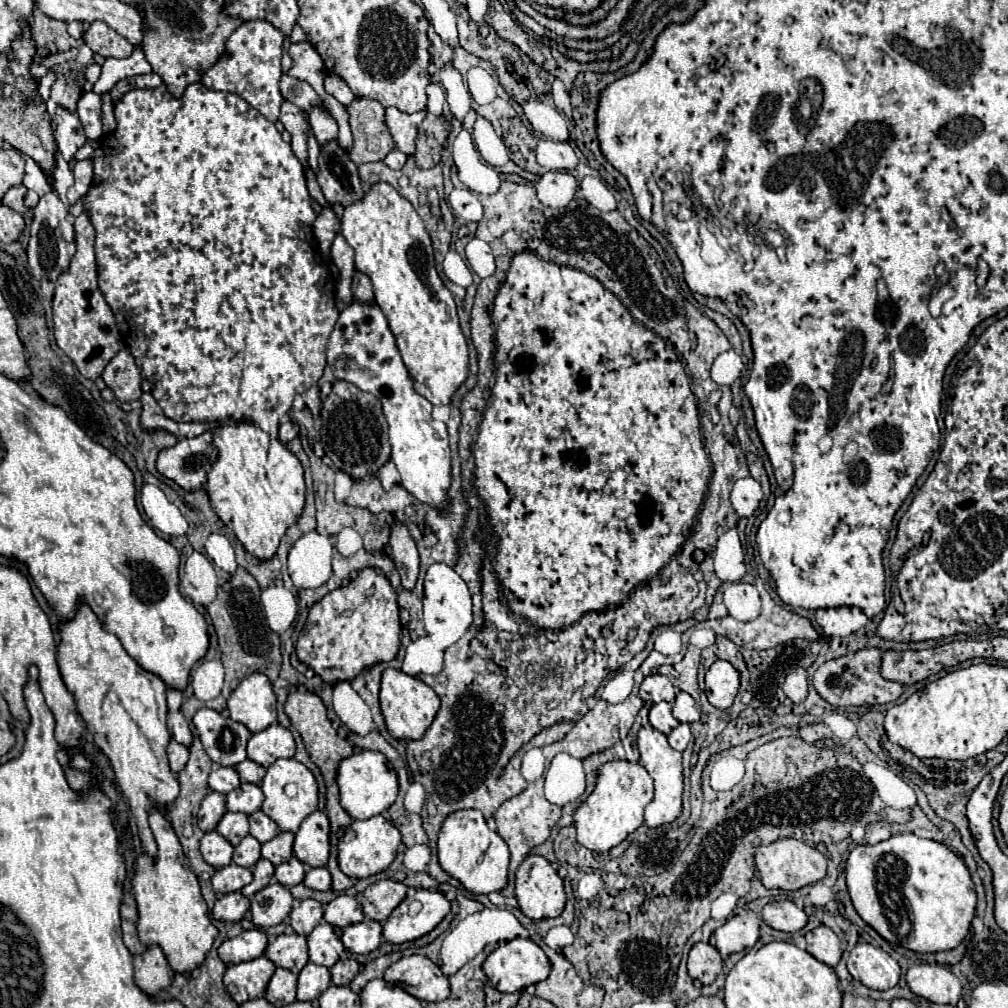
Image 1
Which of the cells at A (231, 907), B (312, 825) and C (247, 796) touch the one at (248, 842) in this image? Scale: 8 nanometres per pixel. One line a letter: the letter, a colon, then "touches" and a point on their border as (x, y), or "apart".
A: apart
B: apart
C: apart

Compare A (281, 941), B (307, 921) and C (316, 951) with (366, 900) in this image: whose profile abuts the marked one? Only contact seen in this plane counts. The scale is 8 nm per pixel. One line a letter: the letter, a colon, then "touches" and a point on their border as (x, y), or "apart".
A: apart
B: apart
C: apart

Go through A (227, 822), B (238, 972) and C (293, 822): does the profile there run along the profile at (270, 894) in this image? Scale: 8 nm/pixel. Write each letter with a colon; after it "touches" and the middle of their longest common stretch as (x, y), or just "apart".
A: apart
B: apart
C: apart

